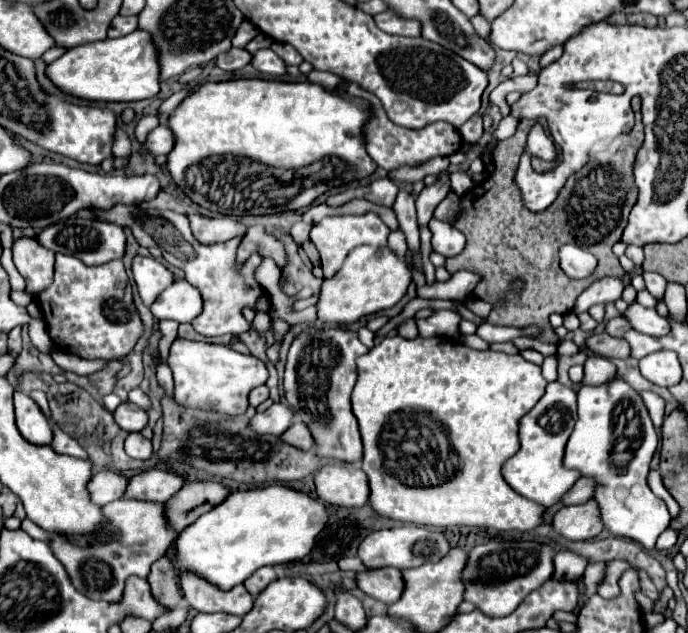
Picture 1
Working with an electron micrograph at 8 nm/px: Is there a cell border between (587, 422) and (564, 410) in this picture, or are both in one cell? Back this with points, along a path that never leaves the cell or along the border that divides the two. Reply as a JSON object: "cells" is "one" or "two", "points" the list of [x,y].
{"cells":"two","points":[[576,388],[578,421],[576,422],[572,435],[569,437],[563,461],[566,465],[566,468],[580,471],[581,476]]}

